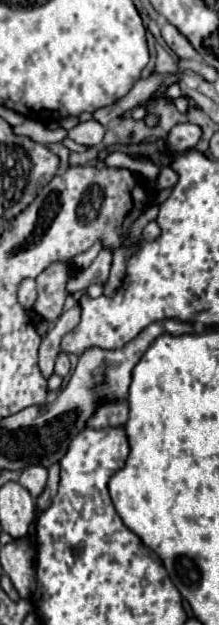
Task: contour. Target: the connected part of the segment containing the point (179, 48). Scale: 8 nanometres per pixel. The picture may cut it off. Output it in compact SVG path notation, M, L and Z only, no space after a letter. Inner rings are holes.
M165 23L165 25L161 27L161 35L163 35L163 39L167 41L167 45L169 45L179 57L183 57L183 59L193 59L193 57L195 57L193 45L187 41L187 37L183 37L183 35L179 33L179 29L175 29L175 25Z

